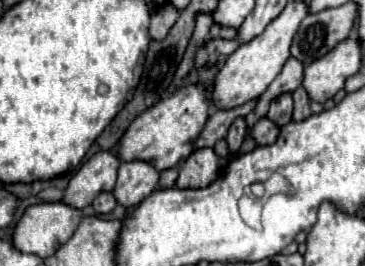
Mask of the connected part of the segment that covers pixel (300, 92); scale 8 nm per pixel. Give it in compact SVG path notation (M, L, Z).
M302 86L292 92L292 98L294 98L294 118L292 118L294 122L304 120L304 118L308 118L308 116L312 116L312 114L320 114L320 112L324 110L322 104L312 102L312 100L308 98L308 94L306 94L306 90L304 90Z

